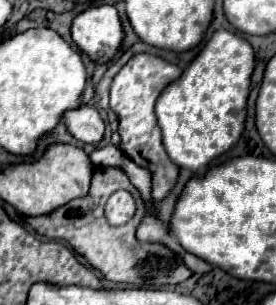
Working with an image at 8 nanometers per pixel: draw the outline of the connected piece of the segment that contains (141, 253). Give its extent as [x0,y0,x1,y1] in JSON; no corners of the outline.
[23,168,191,288]

